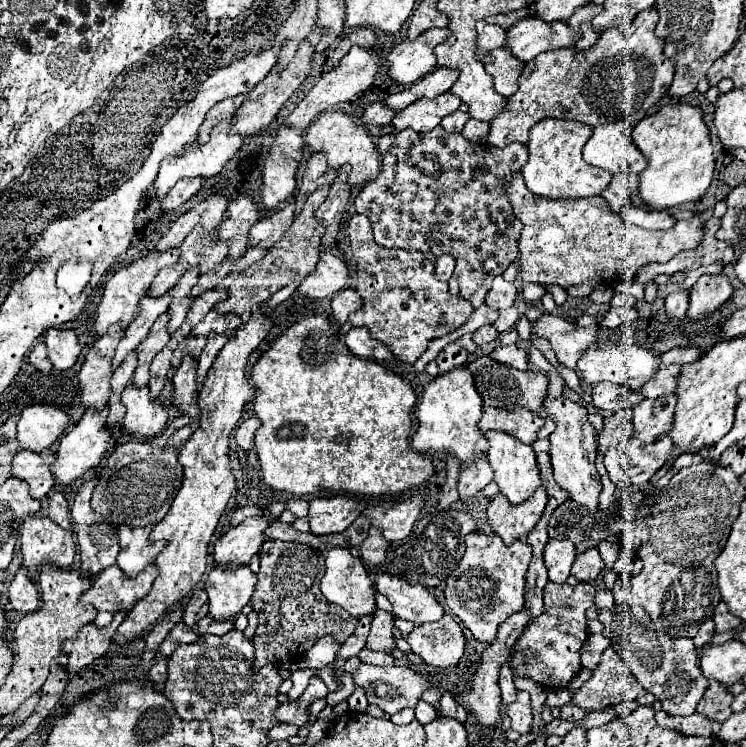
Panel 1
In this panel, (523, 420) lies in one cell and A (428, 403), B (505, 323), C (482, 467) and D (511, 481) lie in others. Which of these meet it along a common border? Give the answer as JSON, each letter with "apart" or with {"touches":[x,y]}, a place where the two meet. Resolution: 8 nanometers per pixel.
{"A":{"touches":[479,420]},"B":"apart","C":"apart","D":{"touches":[509,434]}}

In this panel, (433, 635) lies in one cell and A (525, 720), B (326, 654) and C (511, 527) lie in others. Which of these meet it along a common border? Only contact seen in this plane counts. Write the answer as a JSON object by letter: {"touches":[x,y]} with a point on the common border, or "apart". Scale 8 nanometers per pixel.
{"A":"apart","B":"apart","C":"apart"}

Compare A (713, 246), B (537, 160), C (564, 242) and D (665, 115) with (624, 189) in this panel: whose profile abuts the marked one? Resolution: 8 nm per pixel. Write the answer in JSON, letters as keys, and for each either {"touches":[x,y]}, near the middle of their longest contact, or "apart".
{"A":"apart","B":{"touches":[607,186]},"C":{"touches":[608,205]},"D":{"touches":[638,182]}}

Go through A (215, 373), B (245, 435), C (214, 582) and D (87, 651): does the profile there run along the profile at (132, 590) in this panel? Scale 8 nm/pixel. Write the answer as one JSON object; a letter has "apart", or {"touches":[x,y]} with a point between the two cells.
{"A":{"touches":[149,590]},"B":"apart","C":"apart","D":{"touches":[110,621]}}

